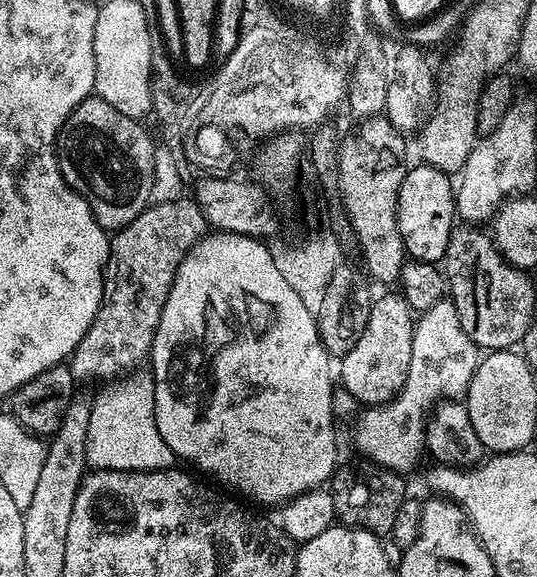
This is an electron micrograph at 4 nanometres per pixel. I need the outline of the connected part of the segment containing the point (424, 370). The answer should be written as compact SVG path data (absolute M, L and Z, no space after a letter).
M442 298L439 302L435 302L435 306L420 313L413 330L411 366L407 382L401 387L401 392L396 398L387 404L366 407L365 413L357 420L357 448L365 455L362 457L380 468L390 468L392 472L408 474L420 462L421 452L423 456L426 451L425 429L431 413L441 401L457 402L464 397L481 357L482 353L477 344L468 337L467 331L460 325L459 316L451 299Z

